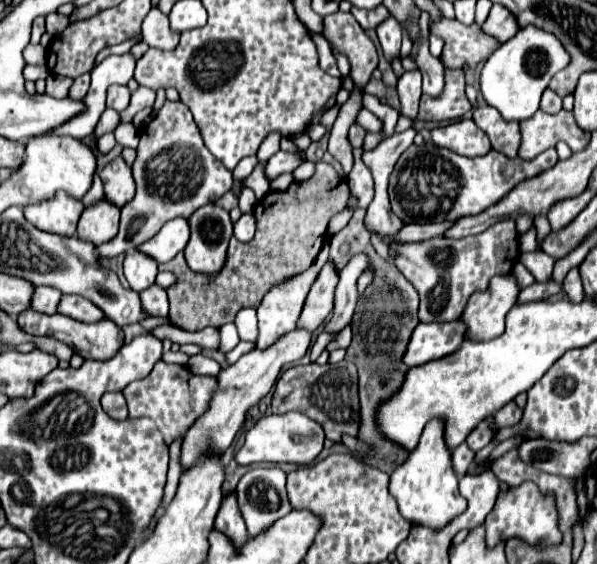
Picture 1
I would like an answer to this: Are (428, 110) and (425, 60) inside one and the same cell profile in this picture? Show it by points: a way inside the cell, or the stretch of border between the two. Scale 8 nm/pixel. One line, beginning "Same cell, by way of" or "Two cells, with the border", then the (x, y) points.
Two cells, with the border (422, 93), (430, 96), (439, 96), (441, 95), (441, 93), (443, 93), (444, 76), (446, 68)

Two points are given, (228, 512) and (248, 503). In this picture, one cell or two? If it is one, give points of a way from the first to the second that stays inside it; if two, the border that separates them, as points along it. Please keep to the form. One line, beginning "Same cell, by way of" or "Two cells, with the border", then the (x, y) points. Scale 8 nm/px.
Two cells, with the border (234, 491), (236, 493), (240, 514), (242, 514), (244, 522), (246, 523), (248, 538)

